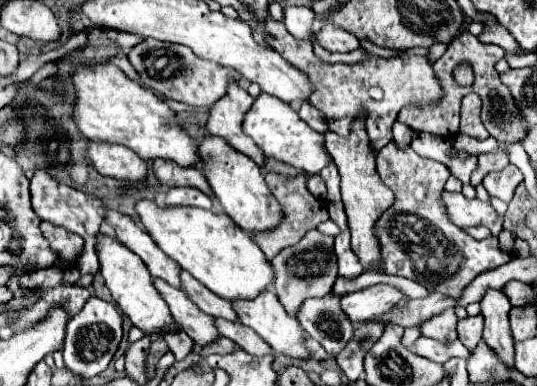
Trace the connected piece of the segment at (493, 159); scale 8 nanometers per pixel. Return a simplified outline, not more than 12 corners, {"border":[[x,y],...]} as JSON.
{"border":[[505,151],[479,155],[479,169],[471,175],[477,187],[491,171],[501,171],[509,165]]}

